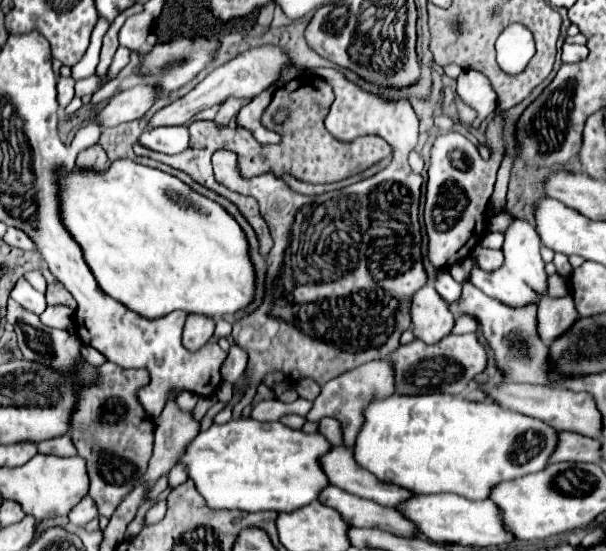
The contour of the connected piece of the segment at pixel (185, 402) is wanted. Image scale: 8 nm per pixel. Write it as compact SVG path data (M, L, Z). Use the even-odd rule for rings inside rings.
M183 392L183 394L179 394L179 398L177 398L177 406L179 406L183 412L191 412L191 410L195 408L197 400L199 400L199 396L195 396L193 392Z

